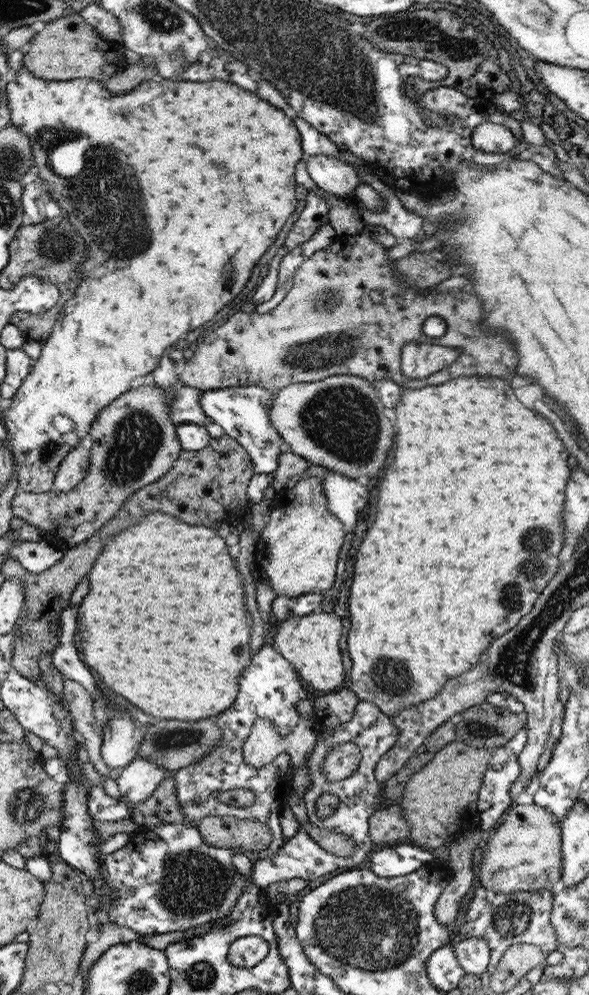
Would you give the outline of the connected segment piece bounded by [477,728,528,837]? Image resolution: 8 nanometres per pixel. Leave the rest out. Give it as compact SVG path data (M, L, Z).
M524 728L520 730L520 732L517 732L516 736L511 738L510 742L493 750L493 757L490 759L489 765L485 770L486 774L484 775L477 801L477 810L480 814L480 831L484 837L487 837L487 835L495 829L495 827L502 821L506 812L513 805L512 799L510 799L510 788L512 788L512 783L518 780L518 775L521 771L518 755L526 746L527 736L527 729Z

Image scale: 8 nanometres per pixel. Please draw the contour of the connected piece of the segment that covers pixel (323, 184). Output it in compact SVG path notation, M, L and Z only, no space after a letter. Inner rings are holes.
M308 155L307 171L318 188L339 197L353 194L359 184L359 175L354 167L335 156Z

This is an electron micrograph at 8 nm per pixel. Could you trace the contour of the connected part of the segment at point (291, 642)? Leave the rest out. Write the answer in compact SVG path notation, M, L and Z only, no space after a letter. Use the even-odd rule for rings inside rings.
M336 612L312 613L295 616L279 623L276 636L271 643L299 674L306 687L318 690L320 694L338 691L344 682L344 666L342 666L342 652L340 652L340 638L344 634L344 626Z

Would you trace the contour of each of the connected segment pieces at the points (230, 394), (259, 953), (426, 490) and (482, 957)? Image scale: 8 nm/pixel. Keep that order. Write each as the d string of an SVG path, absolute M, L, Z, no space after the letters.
M236 386L230 388L215 388L208 390L201 388L201 405L205 414L216 424L222 426L222 429L240 442L255 465L256 473L274 473L278 468L278 456L284 450L287 450L283 438L280 438L279 432L273 425L269 412L275 394L261 386Z
M242 937L231 945L228 958L237 967L253 968L269 953L270 943L260 937Z
M474 375L470 378L462 376L450 380L442 386L426 386L422 390L406 390L400 398L396 410L396 450L392 456L392 464L386 468L382 478L382 486L378 488L378 502L376 502L376 518L374 524L366 530L366 536L358 548L356 562L354 562L354 580L352 580L352 594L350 594L350 634L348 634L348 648L352 656L352 670L350 682L346 688L350 689L357 698L367 700L379 706L379 709L389 717L396 716L401 710L411 708L429 698L434 698L443 688L445 682L460 676L474 668L482 653L492 644L512 630L526 616L537 601L538 595L548 586L559 569L559 555L565 539L562 518L564 498L566 498L566 484L570 480L568 470L568 452L560 442L554 426L534 410L528 410L522 402L516 400L512 388L504 380L496 380L494 376Z
M468 937L453 945L459 965L466 973L481 975L488 968L489 942L484 937Z

